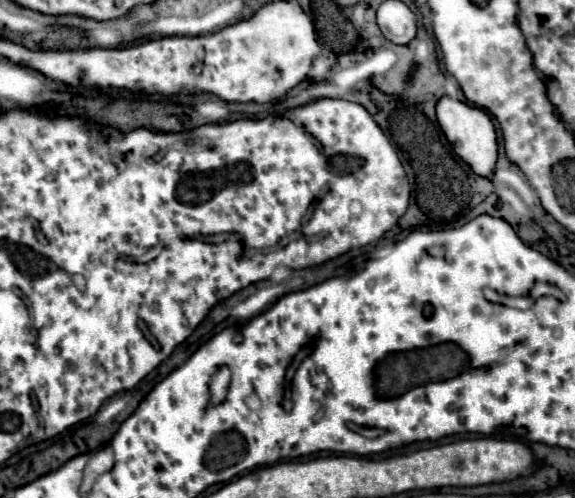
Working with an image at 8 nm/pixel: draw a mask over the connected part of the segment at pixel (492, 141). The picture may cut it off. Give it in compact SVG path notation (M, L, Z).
M442 97L436 105L438 123L446 135L446 139L452 143L458 157L462 157L476 175L488 177L494 171L494 163L498 157L498 143L496 143L496 131L490 115L482 111L480 107L472 107L468 103L462 103L452 97Z

